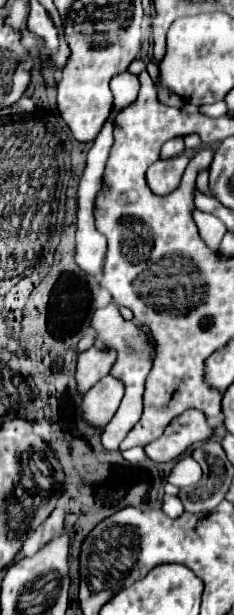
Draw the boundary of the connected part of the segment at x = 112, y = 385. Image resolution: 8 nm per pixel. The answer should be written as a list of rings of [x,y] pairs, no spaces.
[[[104,376],[96,386],[92,386],[82,398],[82,418],[92,428],[102,428],[108,424],[122,400],[124,388],[112,378]]]

